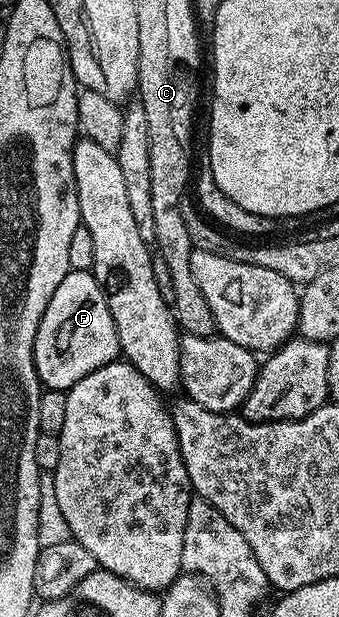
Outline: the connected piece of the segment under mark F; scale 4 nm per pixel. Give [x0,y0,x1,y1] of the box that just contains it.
[34,270,120,390]

